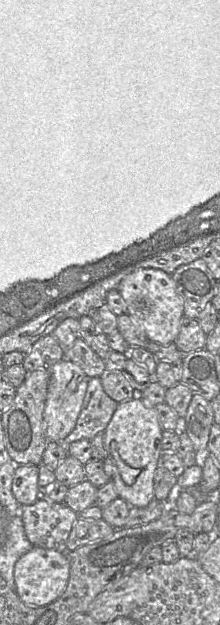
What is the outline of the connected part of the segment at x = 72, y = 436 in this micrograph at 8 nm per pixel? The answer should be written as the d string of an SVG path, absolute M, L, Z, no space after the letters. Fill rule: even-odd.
M90 377L75 427L62 441L64 446L82 439L92 440L103 433L118 404L103 390L100 377Z

